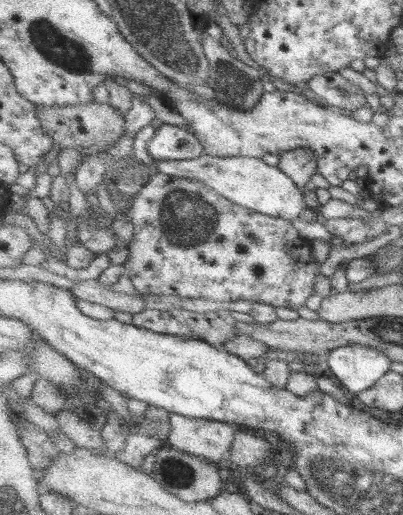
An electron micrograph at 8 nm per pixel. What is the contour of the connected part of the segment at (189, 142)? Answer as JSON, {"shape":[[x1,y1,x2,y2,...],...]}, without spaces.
{"shape":[[163,124,148,144,148,153,157,161,191,160,205,155,201,140,182,126]]}

